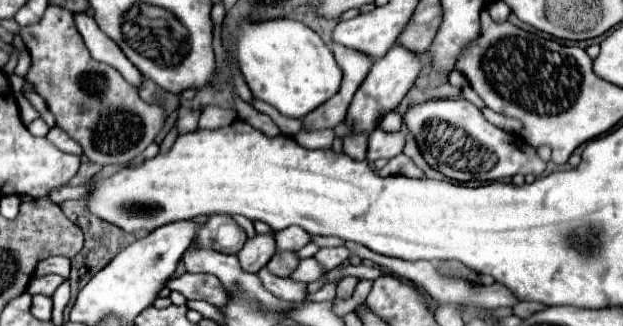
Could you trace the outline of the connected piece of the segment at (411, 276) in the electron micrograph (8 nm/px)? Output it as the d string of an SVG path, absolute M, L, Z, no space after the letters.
M346 242L344 246L350 250L352 256L368 258L368 260L372 260L374 264L378 264L384 272L414 282L414 284L420 286L430 298L434 298L438 304L456 302L456 304L472 304L472 306L482 306L482 308L496 308L496 306L508 306L508 308L512 308L512 306L518 302L518 300L514 300L514 296L510 294L510 290L508 290L506 286L498 284L498 282L492 284L492 286L480 286L480 284L470 284L468 280L452 280L452 278L448 278L448 276L438 274L438 270L434 268L434 264L432 264L432 262L426 262L426 260L408 262L408 260L402 260L402 258L388 258L388 256L376 254L376 252L368 250L366 246L356 244L356 242Z

